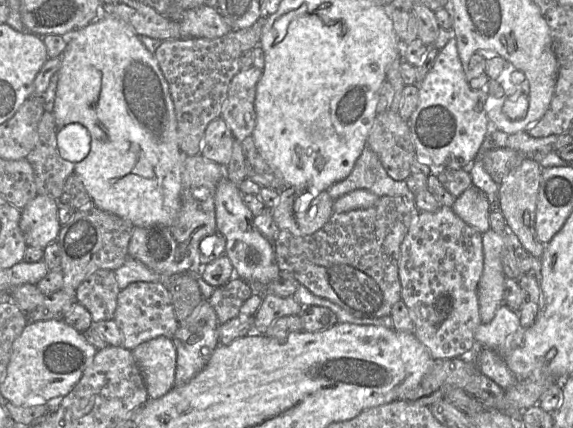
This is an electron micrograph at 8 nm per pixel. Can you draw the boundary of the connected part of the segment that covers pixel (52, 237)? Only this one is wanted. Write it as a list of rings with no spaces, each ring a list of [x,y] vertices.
[[[38,194],[21,210],[19,227],[28,246],[44,249],[57,241],[62,227],[58,219],[59,204],[60,202],[54,198]]]

